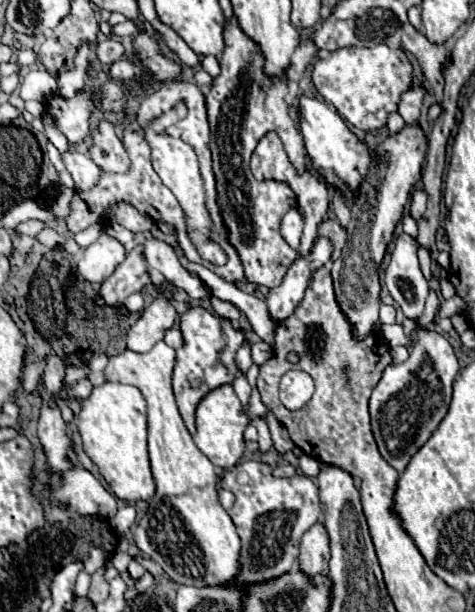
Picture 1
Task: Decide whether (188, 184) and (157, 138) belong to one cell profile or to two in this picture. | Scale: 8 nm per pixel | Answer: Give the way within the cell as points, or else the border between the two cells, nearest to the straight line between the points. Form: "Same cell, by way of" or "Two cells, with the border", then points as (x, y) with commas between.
Same cell, by way of (171, 162)

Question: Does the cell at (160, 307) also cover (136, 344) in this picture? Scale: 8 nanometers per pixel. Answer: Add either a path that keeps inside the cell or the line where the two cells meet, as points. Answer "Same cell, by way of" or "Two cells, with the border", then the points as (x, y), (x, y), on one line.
Same cell, by way of (151, 328)

